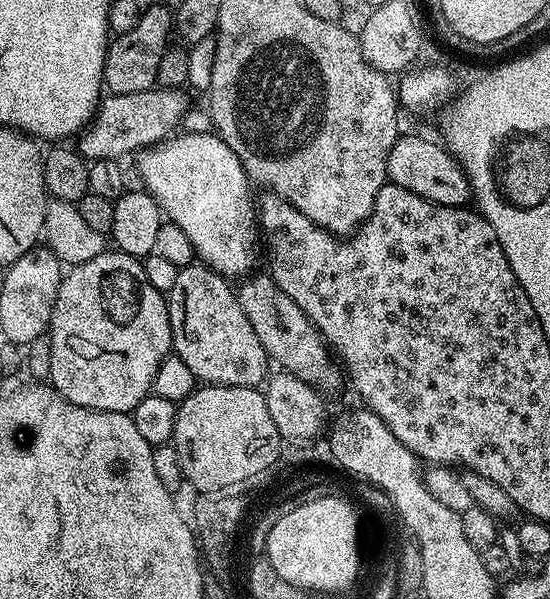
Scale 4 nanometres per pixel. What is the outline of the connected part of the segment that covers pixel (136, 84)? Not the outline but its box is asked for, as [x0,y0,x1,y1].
[103,7,174,96]

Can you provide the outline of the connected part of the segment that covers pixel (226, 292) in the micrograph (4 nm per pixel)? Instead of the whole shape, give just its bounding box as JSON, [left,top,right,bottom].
[166,262,270,388]

